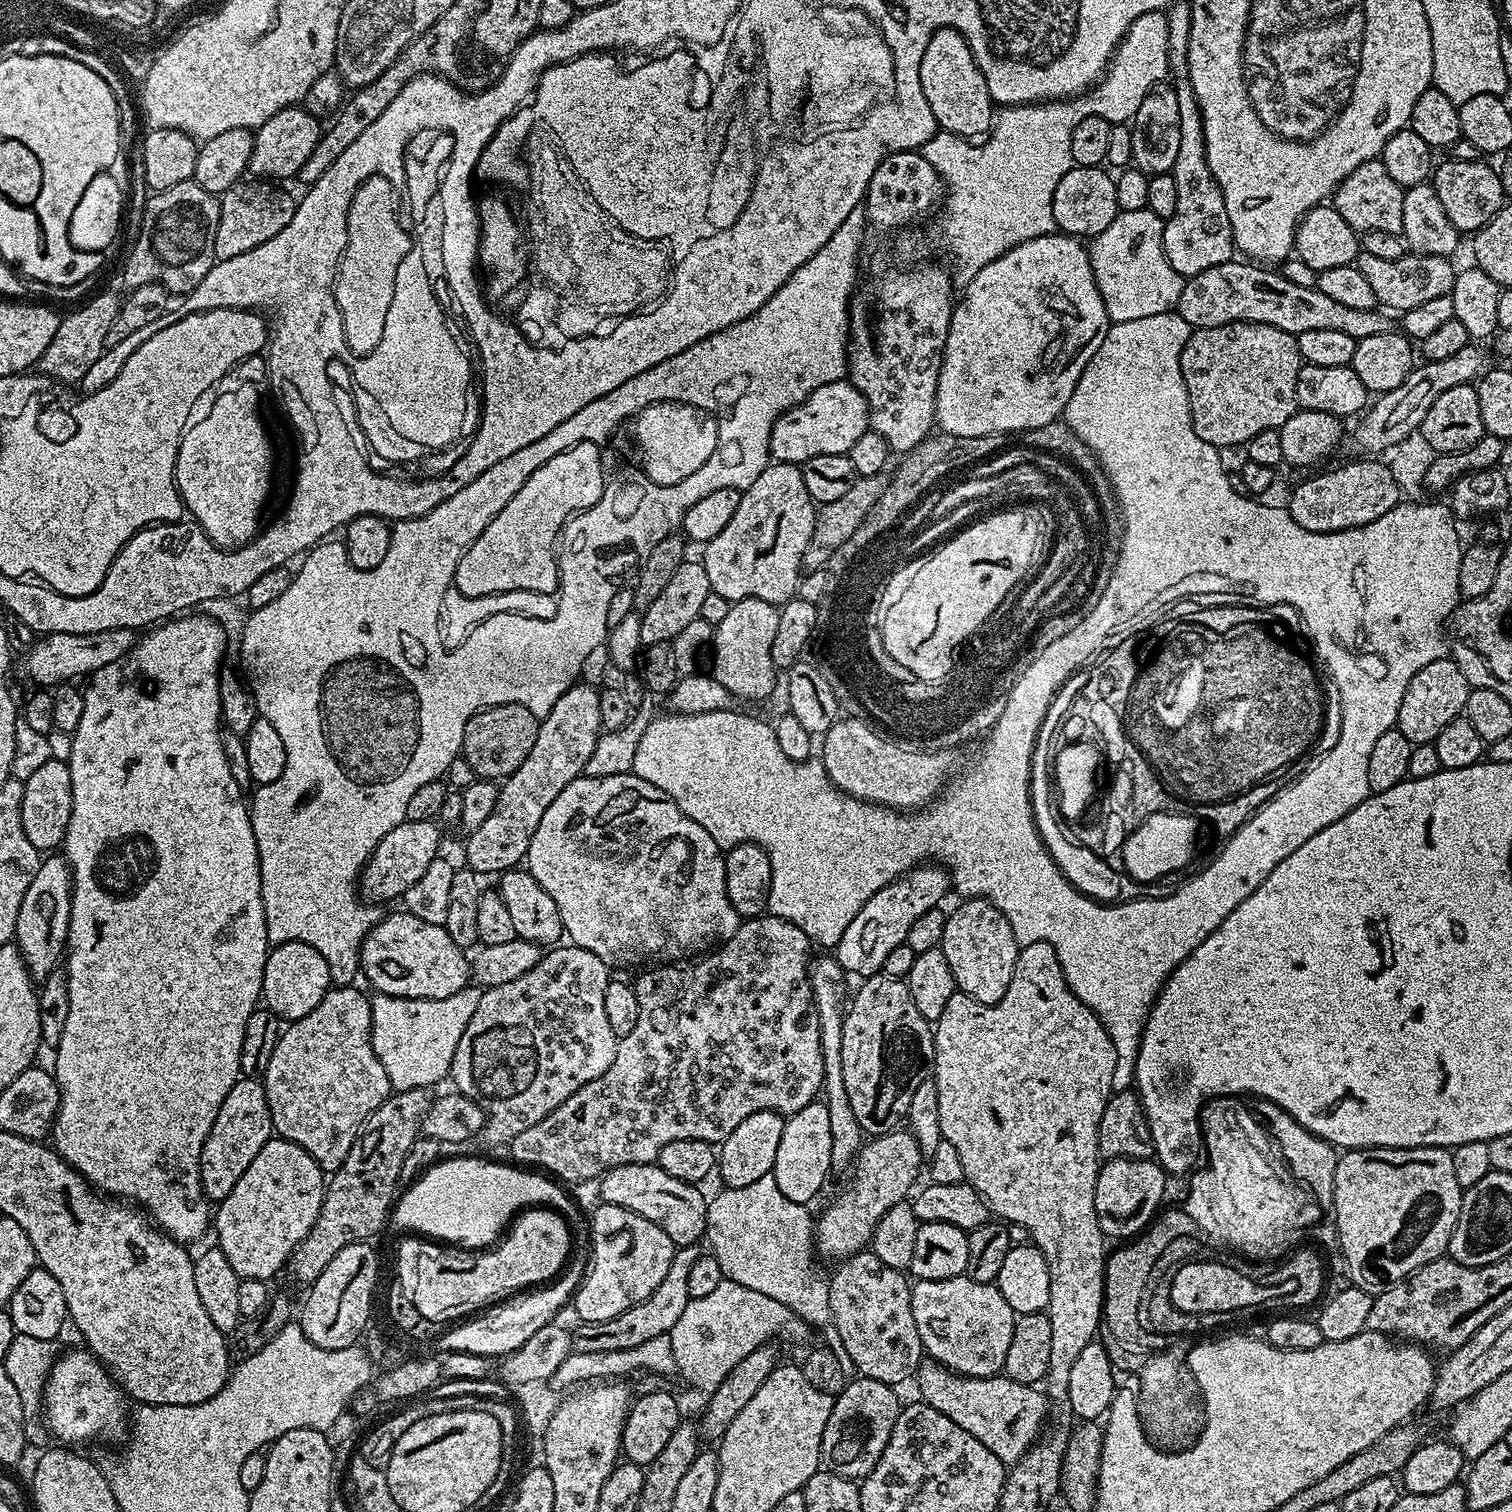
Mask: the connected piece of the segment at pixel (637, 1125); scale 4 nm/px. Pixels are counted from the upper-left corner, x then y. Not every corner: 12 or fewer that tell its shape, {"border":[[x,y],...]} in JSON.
{"border":[[808,936],[644,970],[614,1062],[510,1145],[561,1181],[821,1095]]}

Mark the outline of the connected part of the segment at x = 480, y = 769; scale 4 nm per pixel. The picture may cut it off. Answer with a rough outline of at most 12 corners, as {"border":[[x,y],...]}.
{"border":[[521,704],[483,708],[466,722],[462,759],[503,782],[538,742]]}

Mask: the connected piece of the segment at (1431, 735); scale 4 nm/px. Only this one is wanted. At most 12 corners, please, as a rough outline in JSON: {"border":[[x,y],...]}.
{"border":[[1445,658],[1410,678],[1396,727],[1431,744],[1462,715],[1466,674]]}

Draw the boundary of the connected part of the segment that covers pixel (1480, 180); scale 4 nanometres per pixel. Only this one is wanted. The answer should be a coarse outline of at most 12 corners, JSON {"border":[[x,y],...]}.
{"border":[[1445,159],[1430,183],[1461,234],[1506,197],[1495,167]]}

